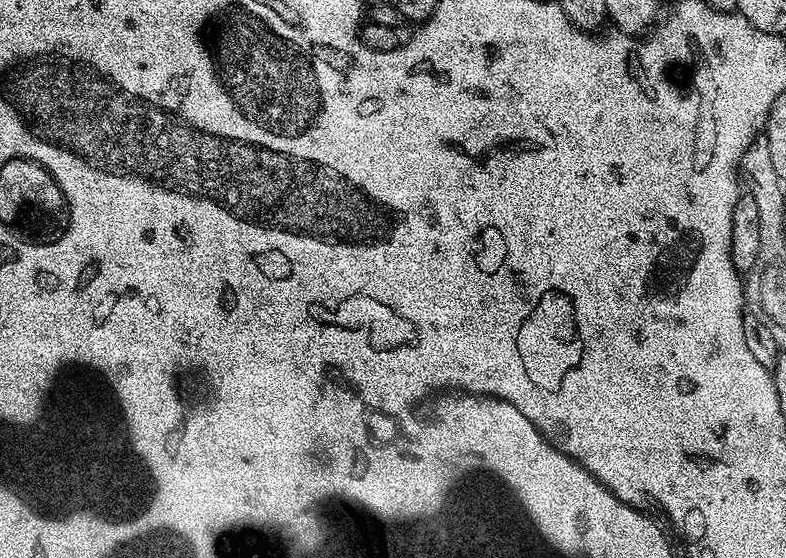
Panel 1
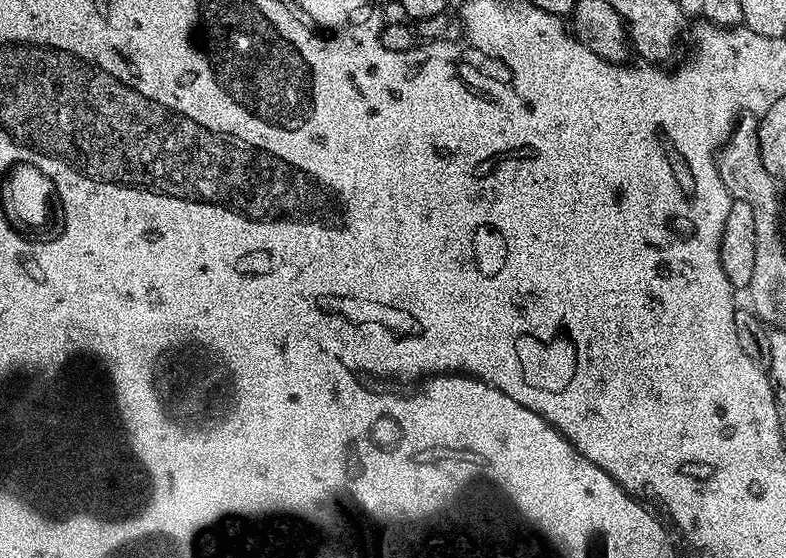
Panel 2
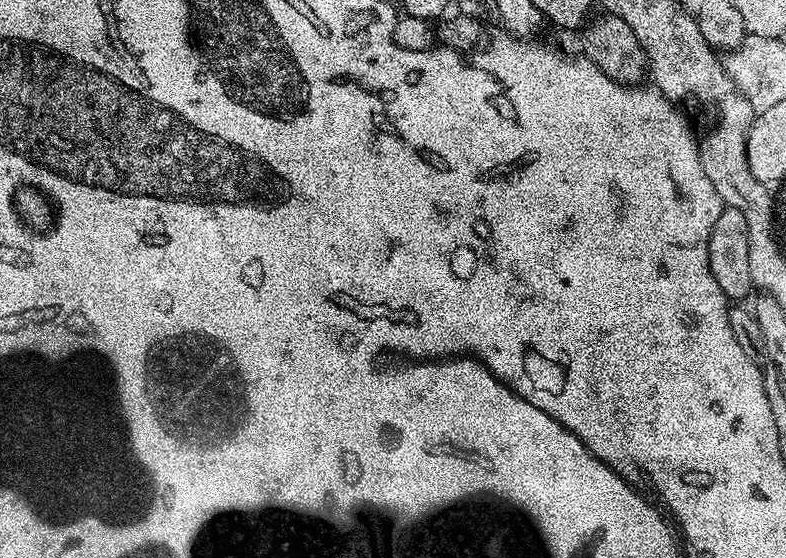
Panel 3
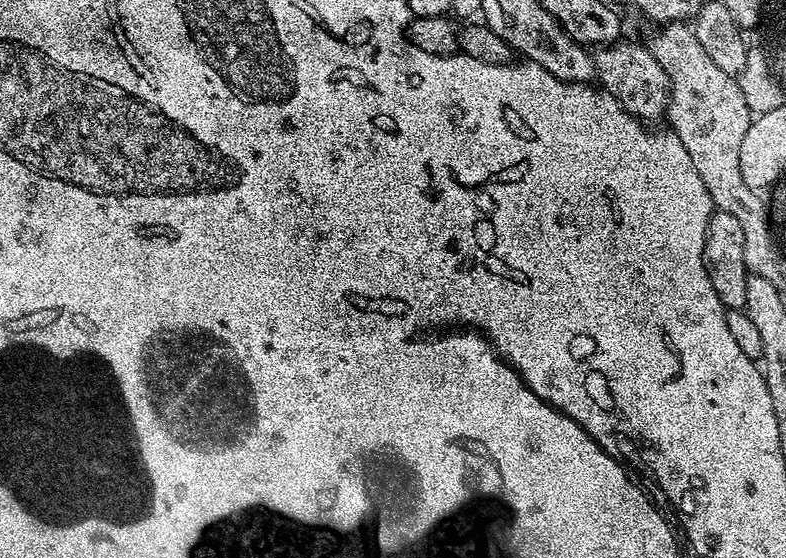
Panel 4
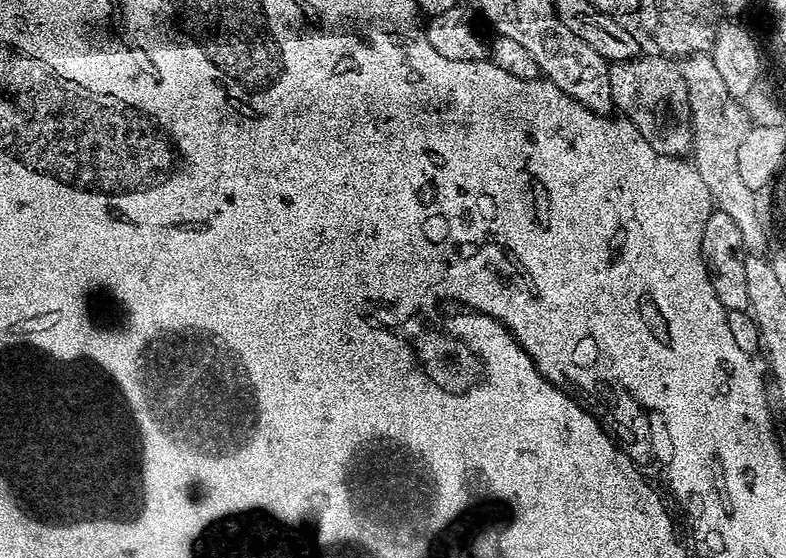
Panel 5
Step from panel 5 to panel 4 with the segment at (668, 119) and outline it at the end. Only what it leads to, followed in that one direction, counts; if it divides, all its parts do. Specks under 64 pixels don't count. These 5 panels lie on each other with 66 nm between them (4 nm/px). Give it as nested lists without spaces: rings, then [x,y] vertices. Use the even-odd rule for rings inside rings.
[[[627,38],[615,44],[600,46],[595,49],[595,79],[602,85],[603,91],[609,92],[629,114],[645,122],[652,122],[668,111],[670,85],[666,70],[654,58],[654,54],[643,43],[631,44]]]

